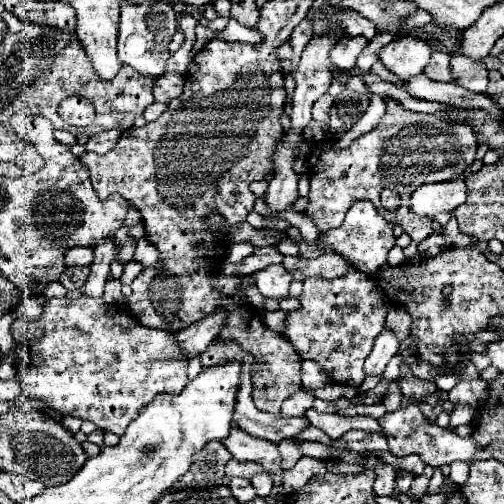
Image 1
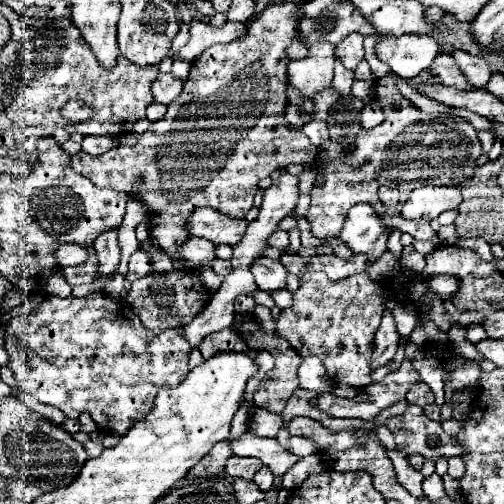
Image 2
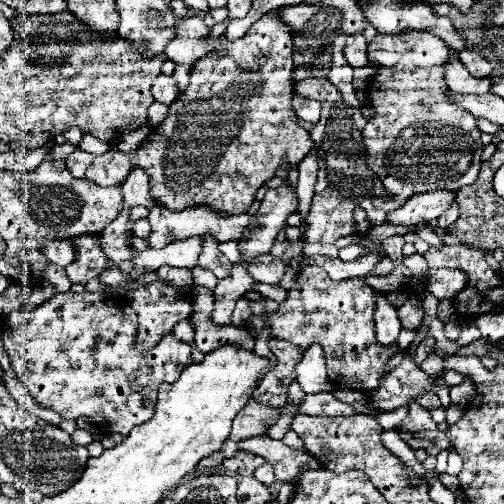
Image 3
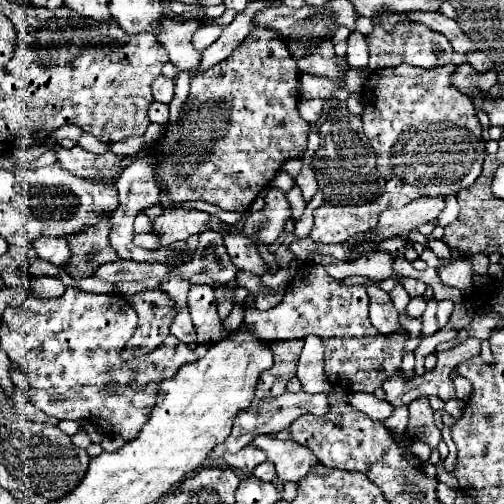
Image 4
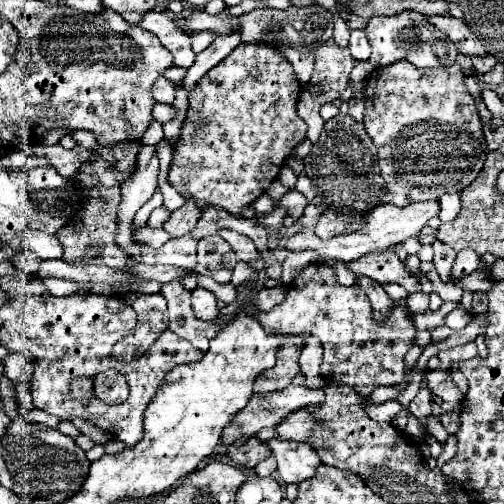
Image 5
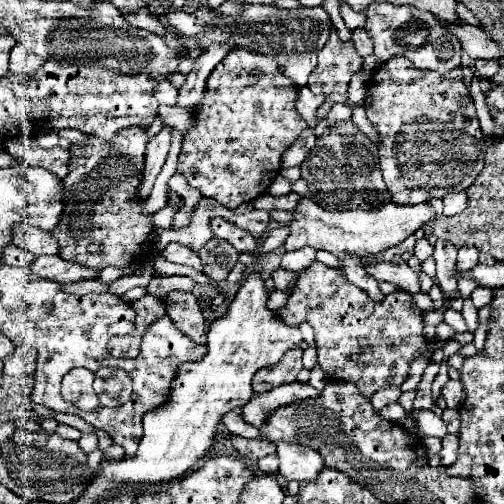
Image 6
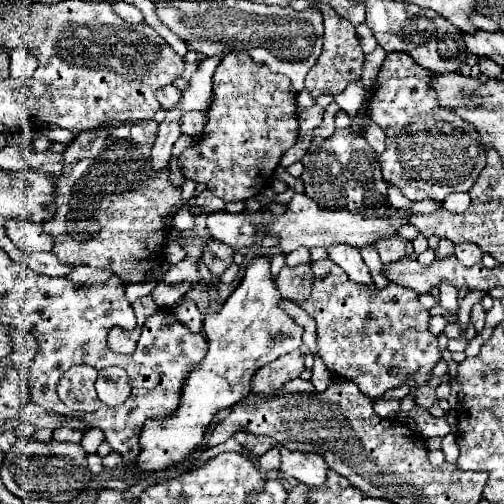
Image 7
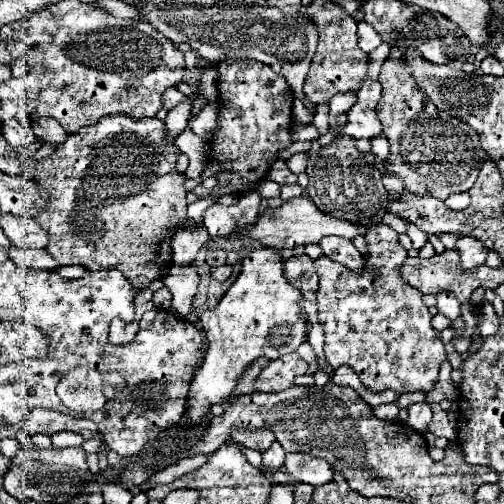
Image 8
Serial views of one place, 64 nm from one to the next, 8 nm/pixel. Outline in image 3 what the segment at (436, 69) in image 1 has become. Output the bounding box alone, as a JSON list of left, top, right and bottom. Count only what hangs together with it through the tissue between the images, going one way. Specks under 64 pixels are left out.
[444,56,490,94]

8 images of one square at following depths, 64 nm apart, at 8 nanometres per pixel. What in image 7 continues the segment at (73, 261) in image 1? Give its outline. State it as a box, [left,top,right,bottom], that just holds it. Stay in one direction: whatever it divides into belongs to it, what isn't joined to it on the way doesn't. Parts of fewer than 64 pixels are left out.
[6,220,54,252]

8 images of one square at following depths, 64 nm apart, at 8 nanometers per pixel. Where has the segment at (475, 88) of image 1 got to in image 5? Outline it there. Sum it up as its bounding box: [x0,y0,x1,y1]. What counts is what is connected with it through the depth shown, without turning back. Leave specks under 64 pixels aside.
[472,54,496,72]

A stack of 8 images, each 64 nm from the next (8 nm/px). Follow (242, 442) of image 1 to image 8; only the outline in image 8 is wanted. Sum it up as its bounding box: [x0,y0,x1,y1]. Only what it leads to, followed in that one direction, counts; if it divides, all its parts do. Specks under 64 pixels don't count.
[286,454,332,486]

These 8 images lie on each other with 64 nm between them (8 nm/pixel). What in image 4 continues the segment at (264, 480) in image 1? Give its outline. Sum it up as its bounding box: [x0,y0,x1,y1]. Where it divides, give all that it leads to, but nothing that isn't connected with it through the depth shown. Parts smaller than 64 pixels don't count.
[254,462,276,482]

